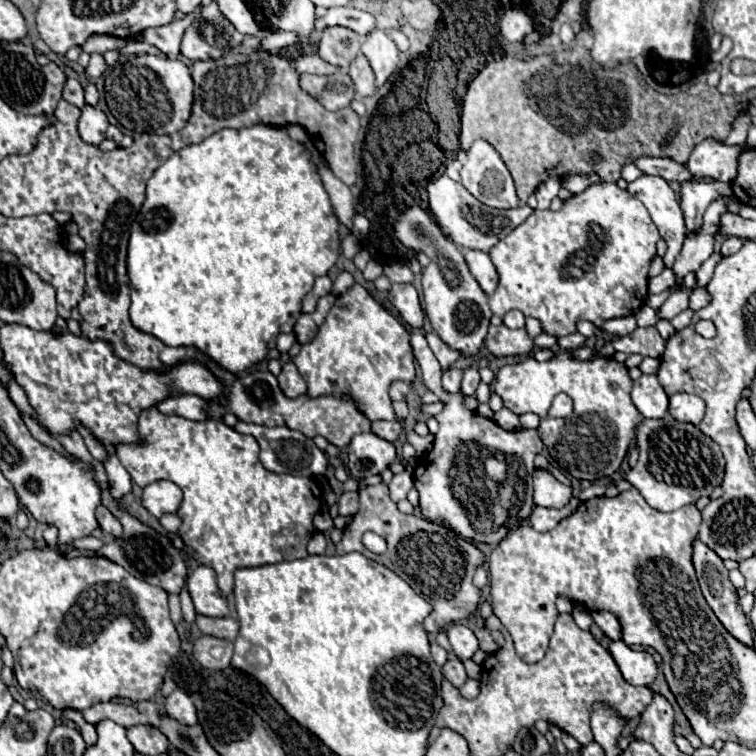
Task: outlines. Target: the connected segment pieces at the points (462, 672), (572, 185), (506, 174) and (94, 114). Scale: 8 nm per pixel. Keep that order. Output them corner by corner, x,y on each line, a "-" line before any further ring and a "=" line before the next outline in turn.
450,658
450,660
442,666
442,672
444,672
444,676
446,676
456,688
460,688
460,686
468,680
466,668
464,668
464,664
462,664
458,658
=
592,172
592,176
590,174
588,176
566,176
566,178
562,178
562,186
568,188
572,194
578,194
586,188
586,184
590,186
596,180
598,180
598,174
594,174
594,172
=
476,140
468,148
468,152
464,152
460,178
462,178
462,186
486,206
492,206
492,208
516,208
518,206
518,196
514,190
514,180
510,176
510,170
506,168
504,160
498,156
496,148
486,140
=
82,106
82,116
78,120
78,132
84,142
88,144
100,144
106,138
106,128
108,128
108,118
100,108

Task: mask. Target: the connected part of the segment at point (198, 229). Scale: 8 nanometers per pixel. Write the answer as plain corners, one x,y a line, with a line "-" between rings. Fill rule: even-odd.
254,124
240,130
224,128
198,144
190,144
178,152
174,152
148,180
146,200
138,218
132,224
130,244
128,244
128,276
132,286
132,304
130,304
130,320
132,324
160,338
168,346
194,346
206,352
212,360
216,360
222,368
230,372
242,372
248,366
264,360
272,348
276,348
276,338
282,332
292,332
296,320
302,314
302,300
312,290
316,276
324,276
340,256
340,236
338,236
338,218
330,204
330,198
322,186
322,178
318,172
320,154
316,150
308,150
302,142
296,142
288,136
286,128

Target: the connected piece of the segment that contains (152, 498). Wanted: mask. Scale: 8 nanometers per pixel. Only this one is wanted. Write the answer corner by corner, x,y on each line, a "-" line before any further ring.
160,480
144,488
144,508
156,518
176,512
180,504
182,504
182,490
168,480

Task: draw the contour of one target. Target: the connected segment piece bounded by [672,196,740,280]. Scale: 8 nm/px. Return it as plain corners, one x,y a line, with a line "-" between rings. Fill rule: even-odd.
718,196
718,200
714,200
706,212
704,212
704,222
700,226
698,232
690,234
684,240
684,246
672,266
672,270
676,272
676,280
682,280
688,272
694,272
700,268
702,262
706,262
714,250
714,242
716,242
716,234
718,234
718,224
722,214
728,212
728,200
734,200
736,204
740,204
738,198
734,196

